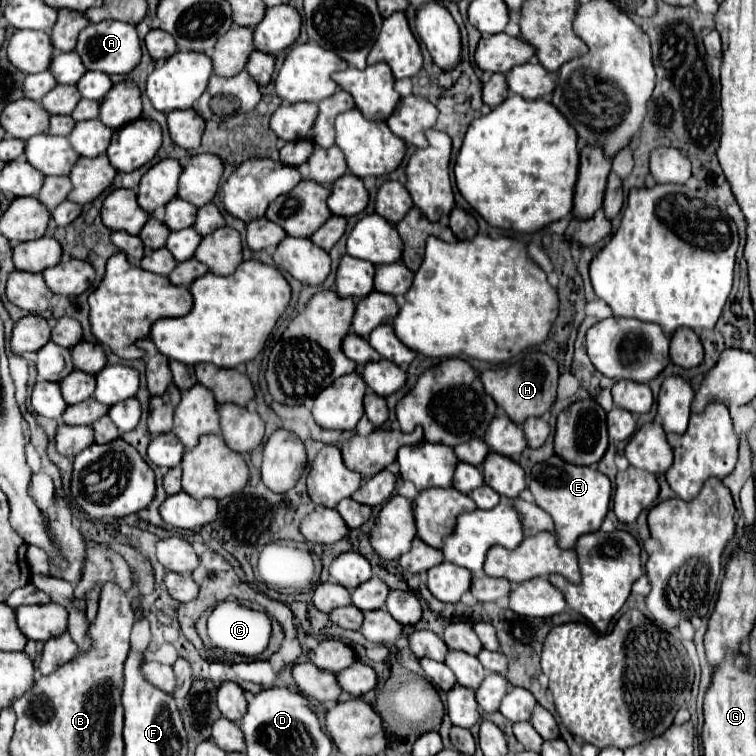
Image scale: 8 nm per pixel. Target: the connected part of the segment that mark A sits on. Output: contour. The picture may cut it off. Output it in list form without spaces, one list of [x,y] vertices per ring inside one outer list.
[[[102,21],[102,23],[90,23],[78,37],[76,53],[82,57],[82,63],[90,71],[102,71],[102,73],[130,73],[142,57],[140,51],[140,39],[136,35],[136,27],[124,21]]]

